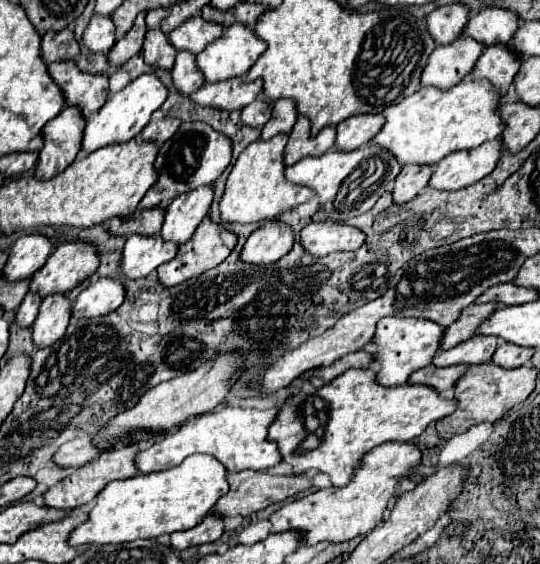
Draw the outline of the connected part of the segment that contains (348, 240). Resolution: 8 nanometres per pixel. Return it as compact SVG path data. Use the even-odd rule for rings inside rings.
M320 221L302 229L300 243L310 255L324 257L336 251L356 251L364 243L364 233L342 223Z

